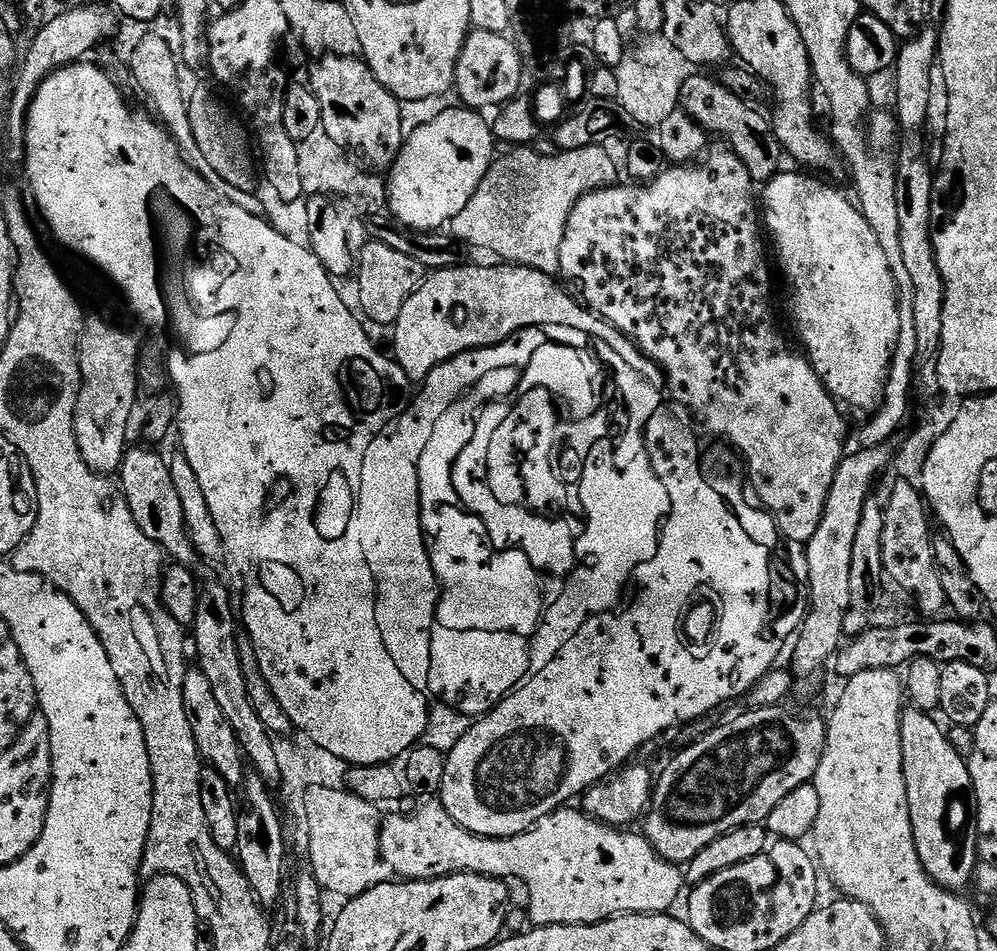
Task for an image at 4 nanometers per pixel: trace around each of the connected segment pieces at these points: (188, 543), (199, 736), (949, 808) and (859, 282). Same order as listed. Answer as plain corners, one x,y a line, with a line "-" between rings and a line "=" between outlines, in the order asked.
132,446
125,451
118,473
119,491
130,506
130,514
134,514
134,522
138,522
138,530
142,530
142,534
146,534
150,542
157,544
164,551
165,557
183,564
185,568
195,569
196,560
198,561
196,544
188,531
182,498
178,498
178,486
172,477
169,461
164,461
156,453
158,451
151,447
141,447
=
198,666
185,671
182,698
186,706
186,718
190,721
190,734
194,734
194,742
200,751
200,759
209,768
213,768
231,786
243,785
246,775
246,757
234,734
234,726
222,714
218,701
214,698
214,690
210,690
210,678
202,674
=
905,707
900,713
900,737
902,738
902,770
904,771
904,781
906,782
906,798
910,806
910,826
914,834
914,846
918,850
918,858
922,862
922,866
926,870
926,874
940,887
948,889
950,892
957,894
963,893
967,884
973,883
976,875
976,866
980,860
980,851
978,850
978,822
976,821
976,792
972,788
972,779
970,778
970,770
968,769
967,759
955,748
950,742
949,734
938,730
934,723
934,718
927,712
923,712
921,708
=
784,170
763,185
762,220
766,225
766,232
770,240
770,235
772,235
772,240
776,243
776,256
780,259
780,268
784,271
785,278
788,279
788,292
792,295
792,320
796,323
796,332
800,335
801,342
804,343
805,350
803,349
803,351
806,353
808,363
818,374
818,378
826,386
829,394
845,409
857,408
860,412
870,411
869,413
871,413
881,402
888,367
892,365
892,356
896,353
896,343
900,333
900,294
896,291
896,279
890,270
890,262
886,262
886,254
878,243
878,237
875,236
874,230
870,230
870,222
866,222
859,207
849,197
848,201
838,189
831,188
830,185
823,184
820,180
815,180
815,178
820,179
815,175
804,175
808,176
799,176
796,172

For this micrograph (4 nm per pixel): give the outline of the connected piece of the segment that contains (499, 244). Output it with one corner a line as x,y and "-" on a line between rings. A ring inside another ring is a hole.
590,145
585,149
561,151
556,150
553,156
547,156
544,152
535,152
537,149
532,146
520,146
515,150
508,150
504,157
493,159
492,167
488,169
486,178
482,178
482,182
478,186
478,190
474,194
474,198
470,198
470,202
466,202
466,210
462,210
462,214
458,214
452,219
450,225
451,235
455,236
458,241
470,246
473,244
476,248
485,248
488,252
493,252
496,256
501,256
501,261
507,262
512,266
521,268
533,268
539,272
544,272
547,276
555,277
560,271
560,255
562,254
562,240
566,234
566,228
570,222
570,216
576,204
588,192
596,192
600,188
607,188
617,183
614,165
610,162
610,157
604,146

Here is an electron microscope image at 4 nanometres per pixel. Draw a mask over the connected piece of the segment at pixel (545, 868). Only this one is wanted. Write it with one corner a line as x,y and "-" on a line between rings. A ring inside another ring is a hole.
424,802
421,804
424,804
421,806
420,809
417,810
417,812
412,812
409,814
409,816
388,816
385,815
383,817
381,826
380,826
380,858
381,861
385,865
388,864
390,867
393,868
394,871
397,872
397,877
403,878
405,881
409,880
437,880
440,876
452,876
455,872
473,872
475,876
494,876
497,877
505,882
511,881
511,876
513,876
516,880
521,880
522,883
525,884
526,887
528,887
528,904
526,903
526,911
528,914
528,919
531,921
533,925
536,926
543,926
546,924
597,924
598,922
602,922
603,920
610,920
614,916
622,916
625,914
664,914
669,911
668,908
671,906
672,903
675,902
676,899
680,896
680,891
683,890
683,888
686,888
686,876
683,871
677,865
672,864
668,860
663,860
663,858
660,857
659,854
656,853
654,850
654,846
650,846
650,842
648,839
643,836
643,834
637,834
636,836
634,833
632,833
632,830
621,830
619,827
616,826
609,826
601,821
593,820
591,816
585,814
583,811
577,810
575,812
574,809
572,809
572,806
565,806
563,808
557,808
555,812
550,813
549,816
543,816
542,819
539,820
538,823
533,824
531,828
528,829
527,832
523,832
522,834
518,834
517,836
479,836
478,834
474,834
470,830
466,830
462,826
458,826
458,822
454,822
454,818
450,818
450,814
448,813
445,808
439,804
439,802
432,802
432,804
426,804
430,802

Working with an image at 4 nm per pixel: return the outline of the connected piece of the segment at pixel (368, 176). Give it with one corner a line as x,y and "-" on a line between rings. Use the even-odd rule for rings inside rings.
323,130
314,133
310,139
301,141
299,165
304,179
304,190
308,197
318,194
346,196
351,200
352,210
356,214
355,217
358,218
370,214
387,213
387,183
385,179
376,177
379,175
372,172
356,172
357,165
348,157
347,152
340,148

